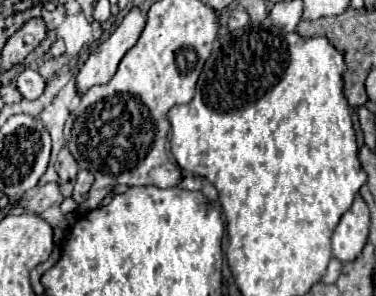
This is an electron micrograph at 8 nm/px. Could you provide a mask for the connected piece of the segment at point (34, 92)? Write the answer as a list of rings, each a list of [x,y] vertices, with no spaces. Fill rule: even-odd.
[[[26,68],[20,76],[18,76],[18,90],[22,92],[22,96],[26,98],[26,100],[36,100],[36,98],[40,98],[42,96],[42,92],[44,92],[44,78],[36,72],[36,70],[32,70],[32,68]]]

